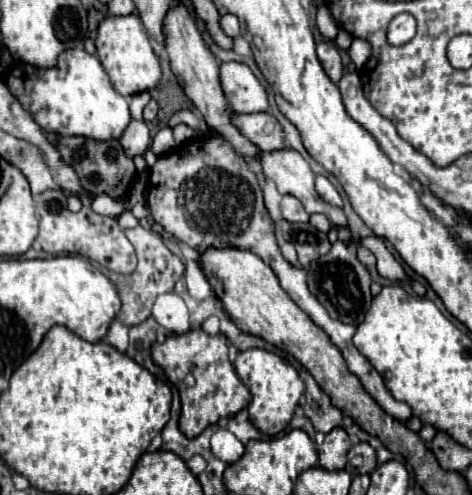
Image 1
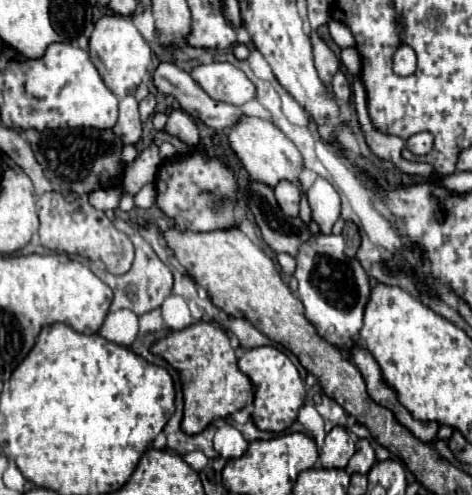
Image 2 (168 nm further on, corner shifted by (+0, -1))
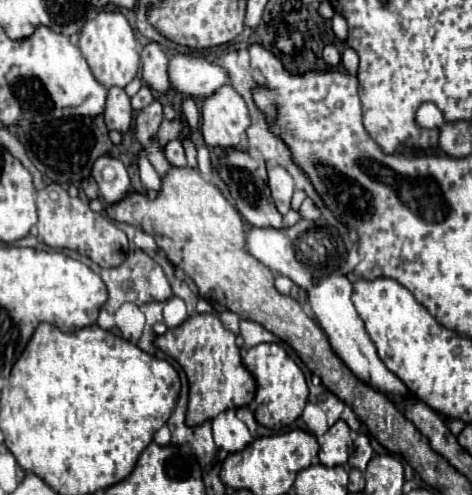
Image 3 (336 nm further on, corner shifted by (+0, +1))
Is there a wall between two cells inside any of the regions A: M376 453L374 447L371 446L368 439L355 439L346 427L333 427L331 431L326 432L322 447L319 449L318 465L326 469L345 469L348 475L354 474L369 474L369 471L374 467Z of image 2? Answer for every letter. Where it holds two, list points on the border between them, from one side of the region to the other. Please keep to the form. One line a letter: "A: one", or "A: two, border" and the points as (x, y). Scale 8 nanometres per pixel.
A: two, border (355, 439), (354, 453), (348, 459), (344, 468)

